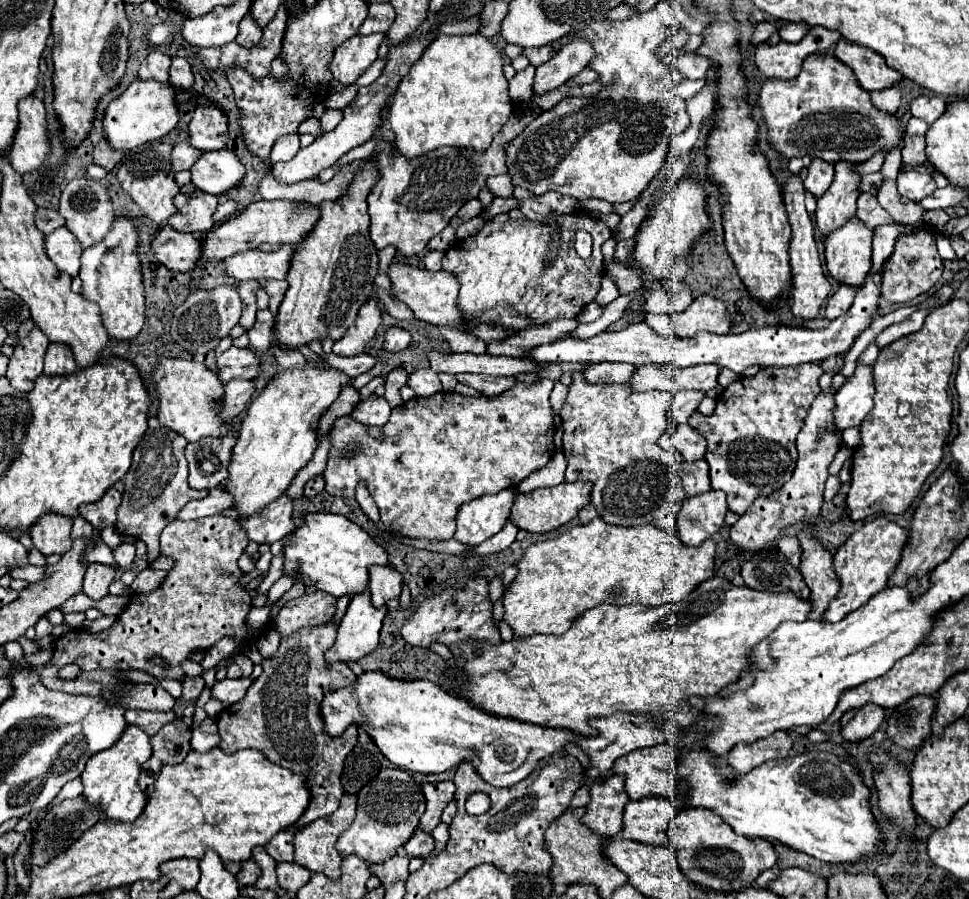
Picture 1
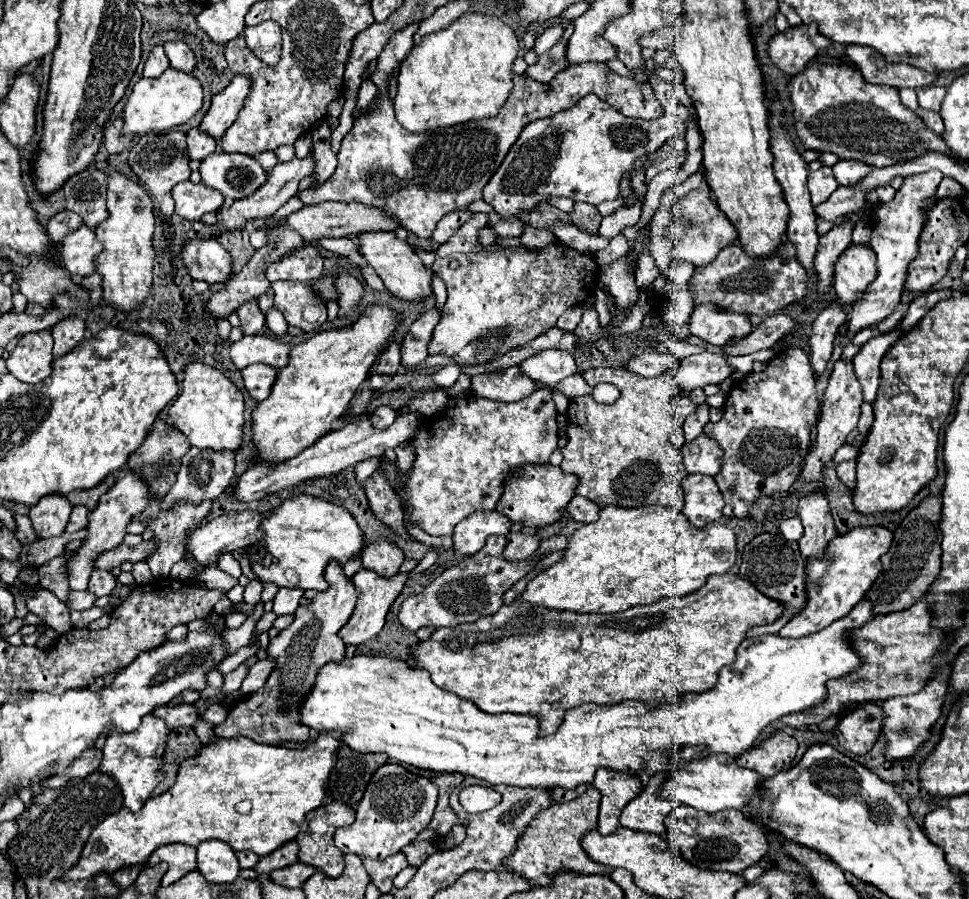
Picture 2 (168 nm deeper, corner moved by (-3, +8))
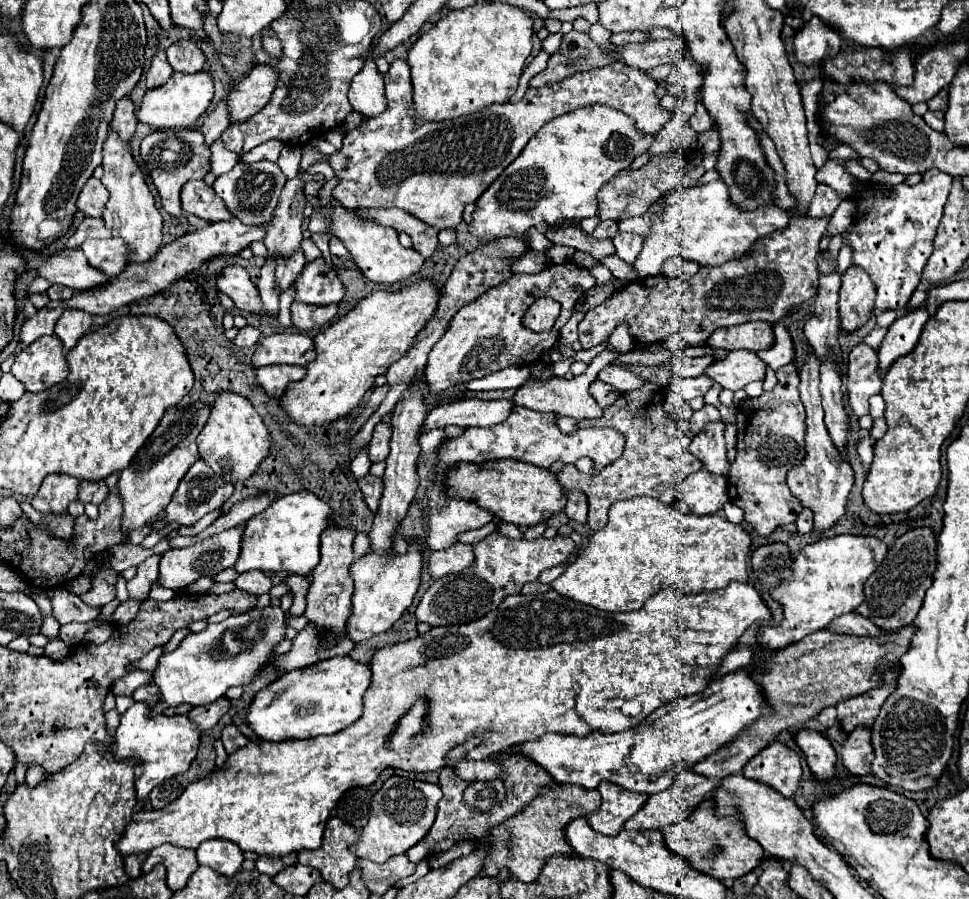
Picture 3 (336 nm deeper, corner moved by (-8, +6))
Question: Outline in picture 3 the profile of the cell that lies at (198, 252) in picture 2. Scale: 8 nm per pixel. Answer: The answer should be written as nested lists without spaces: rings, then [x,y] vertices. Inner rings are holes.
[[[241,265],[223,267],[215,275],[215,285],[221,293],[229,295],[239,309],[245,309],[245,311],[251,311],[251,313],[265,311],[265,307],[259,299],[257,287],[251,283],[249,273]]]

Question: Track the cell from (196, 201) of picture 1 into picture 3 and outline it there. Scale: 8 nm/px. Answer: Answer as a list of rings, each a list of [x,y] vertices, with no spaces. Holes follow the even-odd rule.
[[[189,181],[181,189],[181,203],[187,215],[197,215],[205,221],[227,221],[231,211],[225,209],[223,199],[203,181]]]

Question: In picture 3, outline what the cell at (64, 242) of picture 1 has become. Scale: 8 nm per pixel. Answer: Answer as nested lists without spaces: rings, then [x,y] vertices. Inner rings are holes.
[[[119,237],[111,239],[87,239],[81,245],[85,257],[89,259],[91,267],[97,267],[99,271],[105,271],[105,275],[113,277],[117,271],[121,273],[127,265],[127,245]]]

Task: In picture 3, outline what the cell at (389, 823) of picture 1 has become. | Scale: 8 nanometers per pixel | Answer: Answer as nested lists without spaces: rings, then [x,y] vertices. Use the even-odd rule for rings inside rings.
[[[399,775],[389,777],[371,799],[371,813],[367,825],[361,829],[361,837],[349,849],[359,859],[369,859],[375,863],[385,863],[389,857],[407,853],[409,847],[419,843],[431,829],[437,813],[437,803],[443,797],[439,785],[413,781]]]

